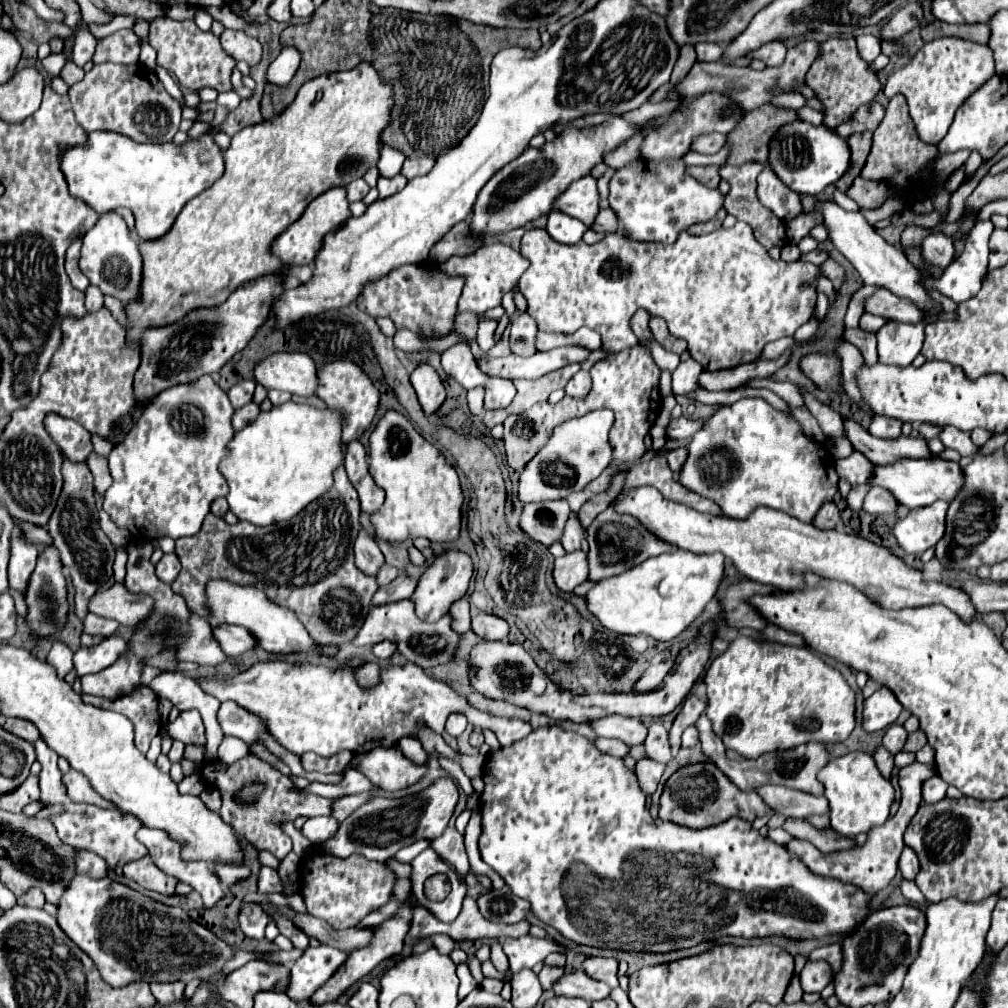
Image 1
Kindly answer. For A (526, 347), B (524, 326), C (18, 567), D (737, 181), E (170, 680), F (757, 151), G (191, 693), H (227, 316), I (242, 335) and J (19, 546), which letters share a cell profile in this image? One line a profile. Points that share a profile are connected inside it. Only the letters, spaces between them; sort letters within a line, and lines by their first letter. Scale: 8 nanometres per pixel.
A B
C J
D
E G
F
H I

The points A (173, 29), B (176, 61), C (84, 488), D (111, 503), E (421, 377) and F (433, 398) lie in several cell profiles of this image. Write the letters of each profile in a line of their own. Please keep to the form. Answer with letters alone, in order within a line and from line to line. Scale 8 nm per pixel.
A B
C
D
E F

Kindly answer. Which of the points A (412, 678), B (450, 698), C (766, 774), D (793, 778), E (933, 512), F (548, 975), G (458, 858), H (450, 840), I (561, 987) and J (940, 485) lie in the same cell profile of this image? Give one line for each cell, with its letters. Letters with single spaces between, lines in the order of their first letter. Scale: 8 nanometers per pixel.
A B
C D
E
F
G H
I
J

